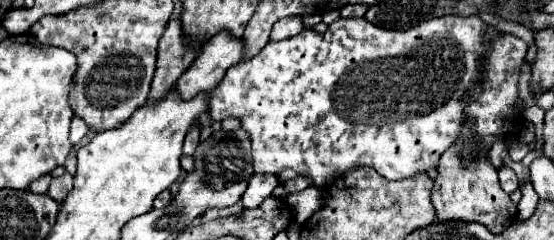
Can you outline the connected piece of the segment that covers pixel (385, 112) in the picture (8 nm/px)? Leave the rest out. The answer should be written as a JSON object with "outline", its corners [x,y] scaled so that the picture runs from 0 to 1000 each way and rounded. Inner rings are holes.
{"outline":[[[612,71],[608,88],[601,88],[587,138],[572,138],[569,121],[547,121],[540,146],[511,163],[511,171],[486,171],[471,221],[464,221],[453,246],[431,254],[428,271],[421,271],[410,313],[403,321],[399,354],[392,354],[381,388],[377,413],[377,471],[388,504],[403,504],[413,488],[424,488],[435,504],[435,538],[442,538],[449,554],[453,579],[453,613],[457,613],[457,704],[460,721],[493,721],[504,729],[511,704],[529,704],[536,729],[547,729],[554,746],[565,754],[569,779],[587,779],[590,763],[597,763],[605,738],[612,738],[612,721],[626,721],[634,704],[641,704],[644,688],[662,688],[662,696],[677,696],[677,713],[684,729],[691,729],[702,754],[717,754],[717,746],[735,746],[745,738],[753,721],[771,721],[778,704],[789,704],[792,654],[800,646],[800,629],[821,596],[829,538],[832,538],[832,496],[847,488],[850,504],[857,504],[857,546],[865,563],[865,579],[875,604],[886,604],[901,554],[901,538],[912,529],[912,563],[930,563],[933,554],[933,471],[930,471],[930,429],[933,429],[933,329],[937,329],[937,279],[951,229],[951,188],[926,146],[912,146],[912,154],[897,154],[894,179],[875,179],[868,171],[868,138],[875,121],[875,96],[865,71],[789,71],[789,79],[774,79],[764,88],[760,104],[735,121],[735,129],[702,129],[702,121],[688,121],[659,79],[623,79]],[[868,329],[868,363],[857,371],[857,396],[847,404],[847,421],[832,421],[836,413],[836,379],[847,371],[854,354],[854,338]]]}

